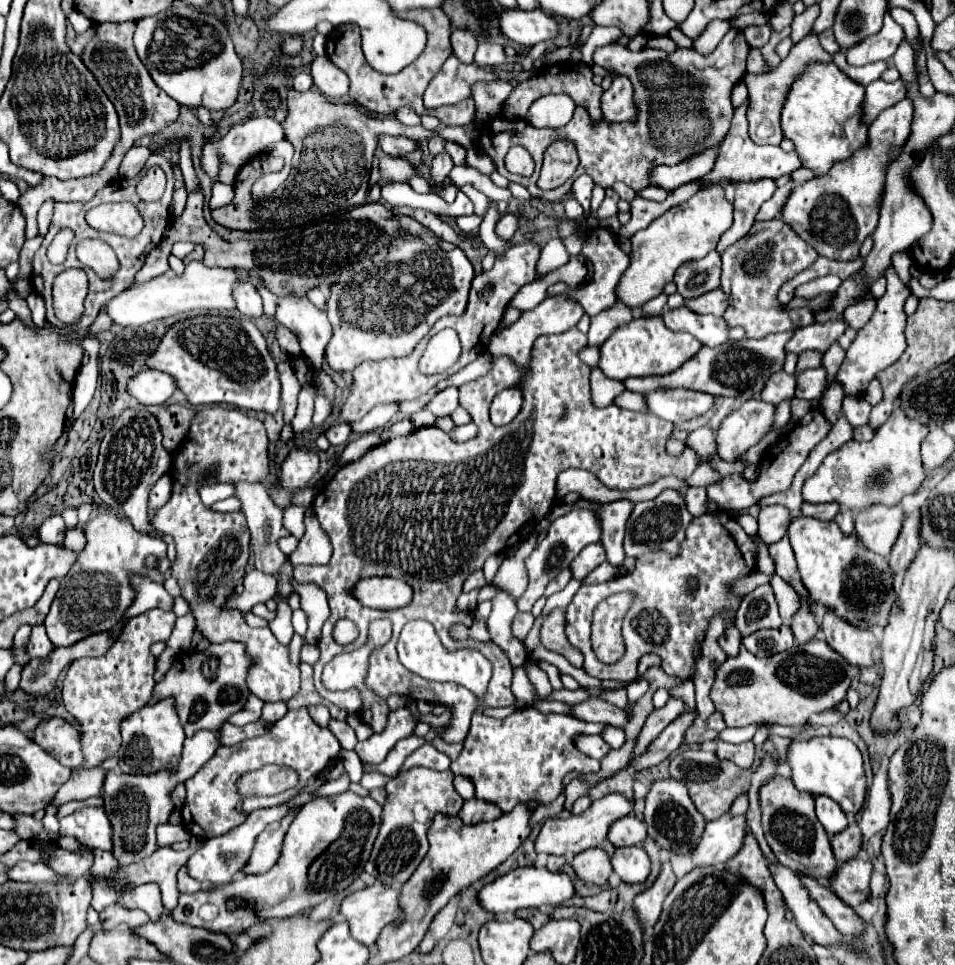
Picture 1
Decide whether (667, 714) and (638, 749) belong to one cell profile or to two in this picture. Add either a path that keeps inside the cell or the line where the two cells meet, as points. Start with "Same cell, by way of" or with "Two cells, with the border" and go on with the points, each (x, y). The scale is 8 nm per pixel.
Same cell, by way of (651, 723)

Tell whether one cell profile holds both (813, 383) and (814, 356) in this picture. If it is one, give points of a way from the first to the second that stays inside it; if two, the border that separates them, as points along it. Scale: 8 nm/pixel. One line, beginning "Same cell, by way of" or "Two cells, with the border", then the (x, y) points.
Two cells, with the border (796, 373), (802, 372), (806, 369), (815, 369), (823, 367)

